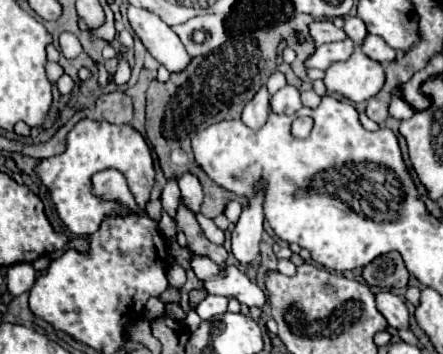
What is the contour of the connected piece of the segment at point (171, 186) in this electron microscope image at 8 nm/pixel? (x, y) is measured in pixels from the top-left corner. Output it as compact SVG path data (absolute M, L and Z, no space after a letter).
M171 176L163 188L163 196L161 196L161 202L163 202L163 208L165 212L169 212L173 218L175 218L175 212L177 212L177 206L179 206L179 194L181 190L177 188L177 176Z

